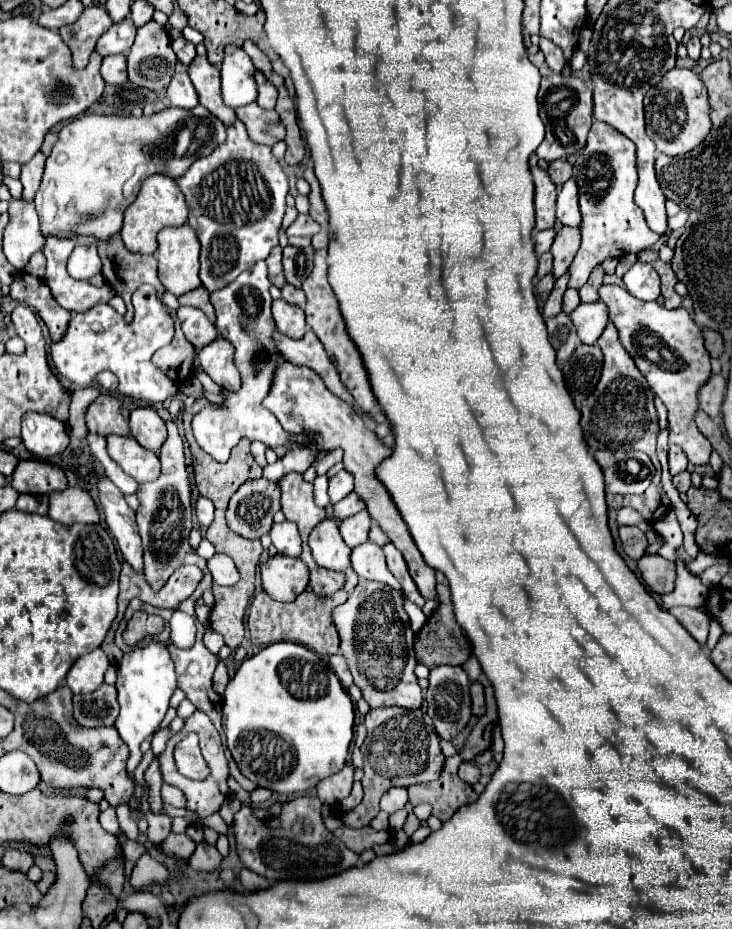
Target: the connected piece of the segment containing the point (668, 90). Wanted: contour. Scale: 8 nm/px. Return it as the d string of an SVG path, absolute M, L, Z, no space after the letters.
M670 69L662 81L652 87L644 99L646 131L658 151L666 155L684 155L698 147L708 135L712 123L708 117L708 97L702 79L692 69Z

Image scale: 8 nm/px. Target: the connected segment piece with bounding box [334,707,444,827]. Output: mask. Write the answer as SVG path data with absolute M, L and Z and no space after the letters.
M382 707L382 709L370 709L364 717L366 725L366 741L362 745L364 753L364 799L354 809L336 807L334 815L344 821L346 827L364 827L370 825L370 821L378 815L376 805L390 787L408 787L414 783L426 783L440 775L444 755L438 745L436 731L432 727L432 721L418 709L402 709L402 707Z

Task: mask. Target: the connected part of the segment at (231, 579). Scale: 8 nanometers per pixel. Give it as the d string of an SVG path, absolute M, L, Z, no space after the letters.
M216 553L206 563L208 563L208 569L212 573L214 583L218 583L218 585L236 585L238 583L240 573L238 573L234 561L228 555Z

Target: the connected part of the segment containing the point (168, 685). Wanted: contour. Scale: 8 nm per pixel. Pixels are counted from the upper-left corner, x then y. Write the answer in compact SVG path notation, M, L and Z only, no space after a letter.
M150 643L142 649L132 649L130 653L124 653L120 659L118 667L118 703L120 703L120 715L114 723L118 729L122 741L130 749L130 761L128 761L128 771L132 773L134 767L140 761L140 743L160 727L168 705L170 697L176 689L176 673L174 673L174 663L166 651L166 643Z

